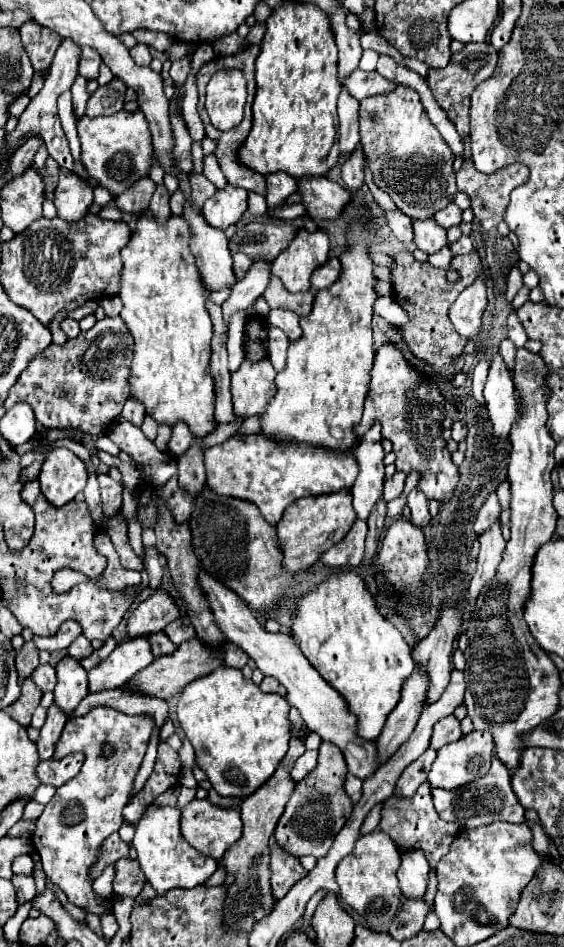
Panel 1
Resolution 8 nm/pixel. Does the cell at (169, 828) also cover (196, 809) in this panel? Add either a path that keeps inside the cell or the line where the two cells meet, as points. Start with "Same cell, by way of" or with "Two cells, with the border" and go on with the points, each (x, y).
Two cells, with the border (181, 810), (180, 831), (183, 838), (201, 854), (214, 858), (219, 862)

